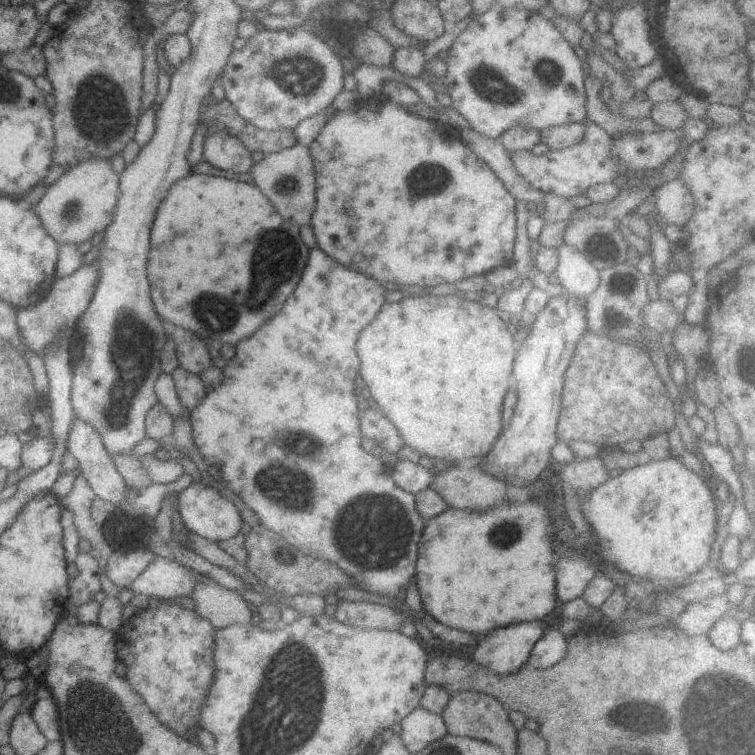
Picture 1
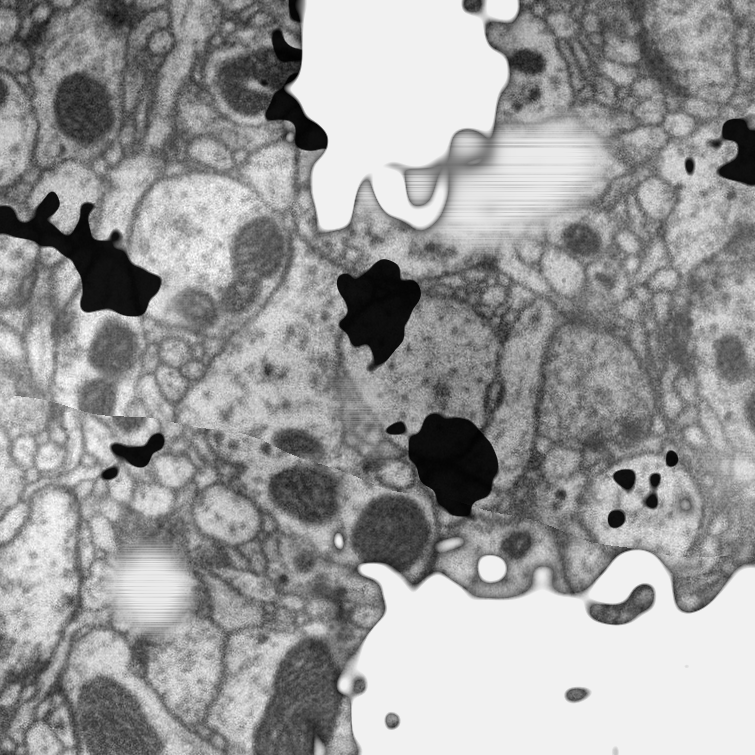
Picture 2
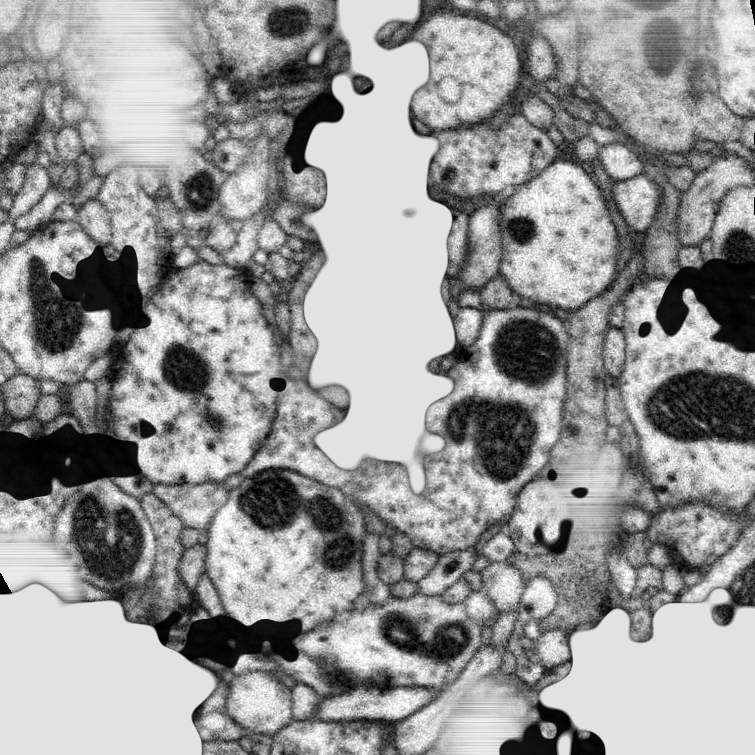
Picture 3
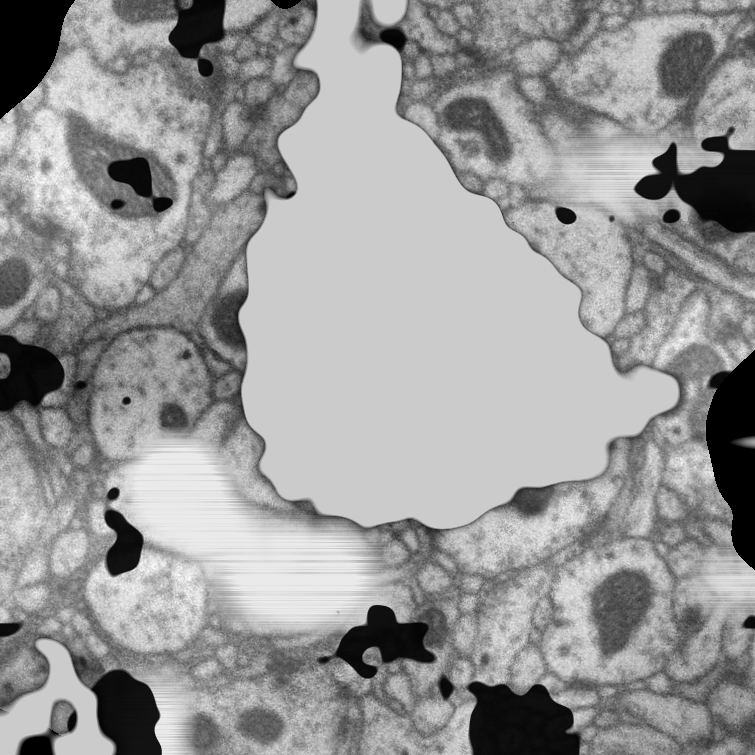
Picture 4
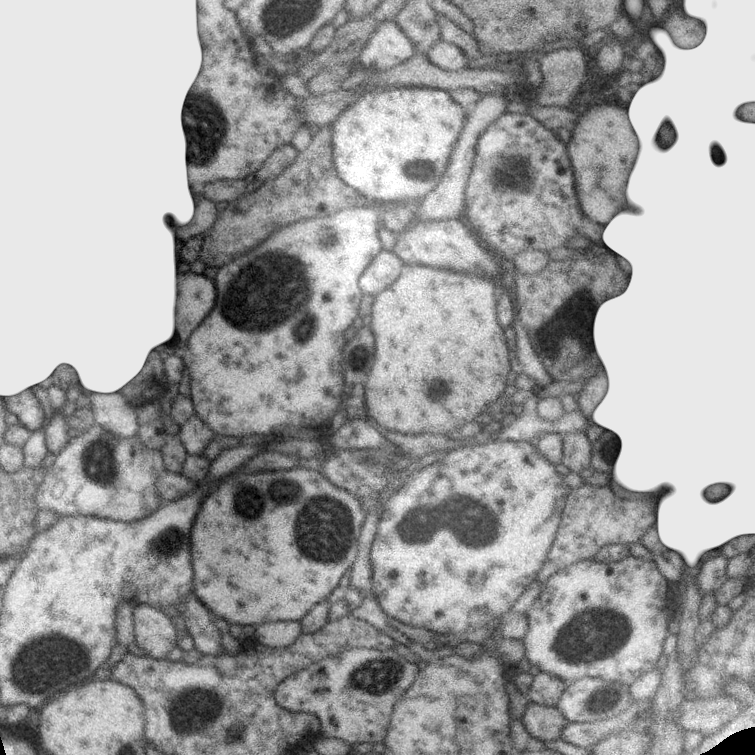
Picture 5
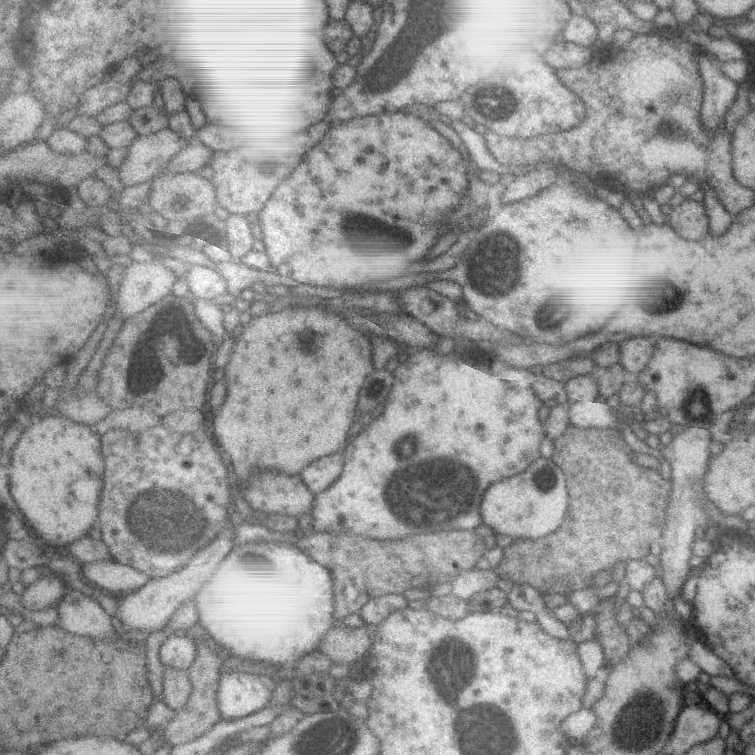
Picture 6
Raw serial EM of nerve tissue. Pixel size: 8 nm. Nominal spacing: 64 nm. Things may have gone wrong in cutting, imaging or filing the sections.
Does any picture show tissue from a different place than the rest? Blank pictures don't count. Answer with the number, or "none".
none

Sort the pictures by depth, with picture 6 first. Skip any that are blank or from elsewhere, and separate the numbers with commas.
6, 5, 4, 3, 2, 1

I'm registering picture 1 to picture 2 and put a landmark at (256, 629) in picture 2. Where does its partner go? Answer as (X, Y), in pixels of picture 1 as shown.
(240, 626)

